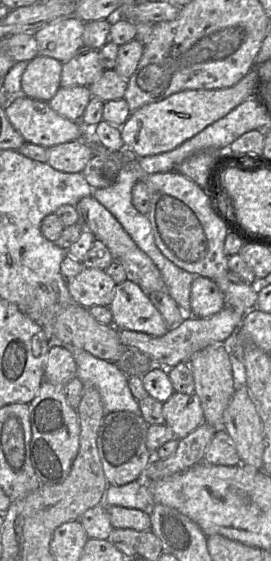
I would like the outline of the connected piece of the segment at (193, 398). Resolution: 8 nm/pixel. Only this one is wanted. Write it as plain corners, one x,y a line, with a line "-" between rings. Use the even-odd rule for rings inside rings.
174,391
163,403
165,424
181,439
204,422
200,399
195,393
184,394

